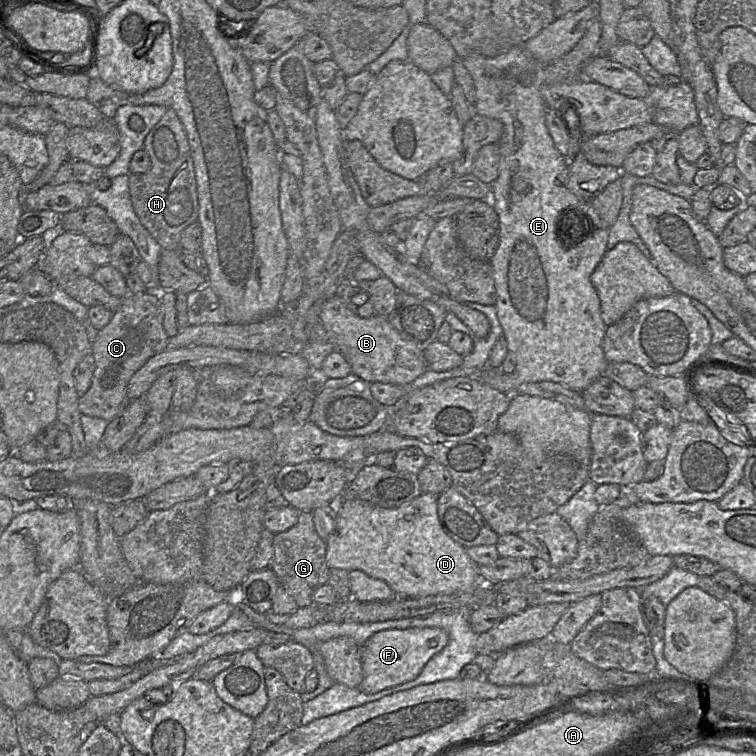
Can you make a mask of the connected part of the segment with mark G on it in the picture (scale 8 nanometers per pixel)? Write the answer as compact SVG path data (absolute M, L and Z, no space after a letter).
M300 511L297 523L285 532L275 534L274 557L271 569L280 585L294 598L298 607L307 607L313 603L314 590L327 584L330 568L326 562L326 542L315 530L313 515L310 511Z

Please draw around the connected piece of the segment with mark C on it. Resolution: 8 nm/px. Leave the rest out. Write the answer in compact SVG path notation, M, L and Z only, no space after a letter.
M148 286L144 293L127 294L120 307L113 312L111 321L98 331L92 344L91 354L95 361L95 370L88 391L79 397L78 408L81 414L96 418L102 418L108 422L117 417L129 404L127 387L132 376L143 367L146 362L157 354L168 349L169 336L163 326L162 304L160 292L155 286Z

